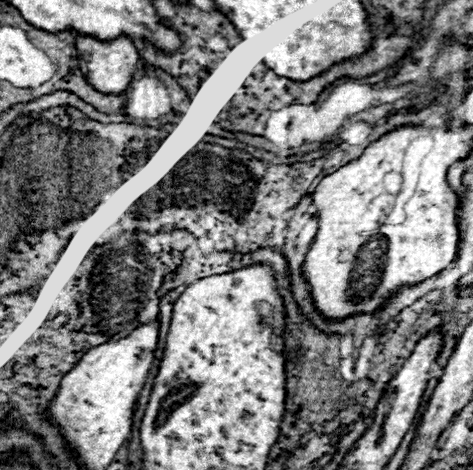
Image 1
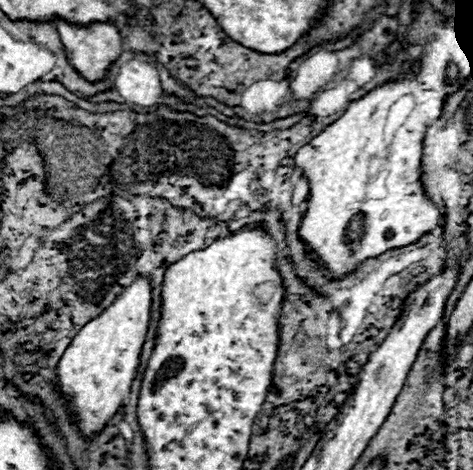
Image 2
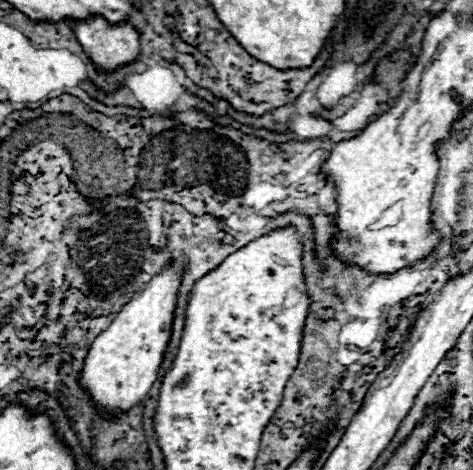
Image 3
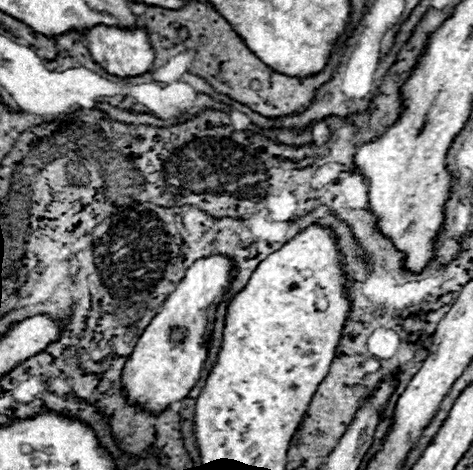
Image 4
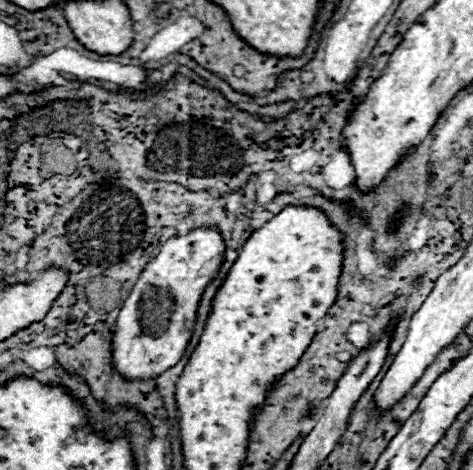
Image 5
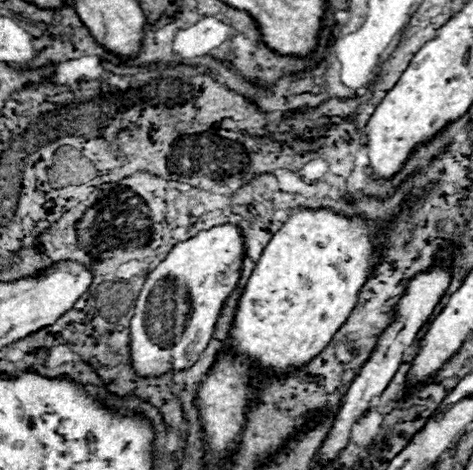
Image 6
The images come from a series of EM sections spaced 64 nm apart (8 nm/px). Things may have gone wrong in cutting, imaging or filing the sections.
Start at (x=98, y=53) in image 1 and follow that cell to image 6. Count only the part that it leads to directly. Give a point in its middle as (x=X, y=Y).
(x=108, y=8)

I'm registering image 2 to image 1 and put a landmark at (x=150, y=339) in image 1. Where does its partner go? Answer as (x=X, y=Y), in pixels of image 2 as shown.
(x=132, y=318)

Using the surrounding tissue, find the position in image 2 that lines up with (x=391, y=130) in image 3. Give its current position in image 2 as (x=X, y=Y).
(x=371, y=106)

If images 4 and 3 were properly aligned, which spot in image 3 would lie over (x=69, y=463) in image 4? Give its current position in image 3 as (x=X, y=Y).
(x=38, y=443)

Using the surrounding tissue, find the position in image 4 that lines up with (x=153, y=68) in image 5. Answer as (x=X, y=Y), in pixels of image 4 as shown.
(x=171, y=84)

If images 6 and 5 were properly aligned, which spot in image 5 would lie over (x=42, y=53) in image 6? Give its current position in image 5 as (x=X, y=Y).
(x=26, y=48)

